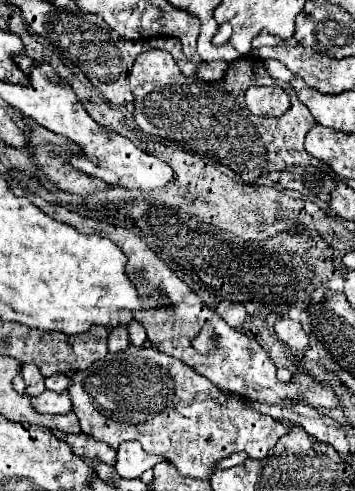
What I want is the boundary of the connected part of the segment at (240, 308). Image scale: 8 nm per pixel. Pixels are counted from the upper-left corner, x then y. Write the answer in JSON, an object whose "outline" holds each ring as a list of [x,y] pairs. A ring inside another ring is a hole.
{"outline":[[[225,300],[225,302],[221,302],[217,308],[215,308],[215,312],[227,322],[227,324],[231,324],[233,328],[237,328],[237,330],[243,330],[243,324],[245,324],[245,320],[247,320],[247,310],[245,310],[245,306],[241,304],[241,302],[229,302],[229,300]]]}

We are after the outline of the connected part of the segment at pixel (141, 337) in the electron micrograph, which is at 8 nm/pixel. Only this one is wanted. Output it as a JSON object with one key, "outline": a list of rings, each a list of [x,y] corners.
{"outline":[[[133,320],[129,326],[129,336],[131,336],[131,344],[135,344],[135,346],[141,346],[141,344],[145,344],[145,340],[147,340],[147,332],[145,332],[145,328],[137,322],[137,320]]]}

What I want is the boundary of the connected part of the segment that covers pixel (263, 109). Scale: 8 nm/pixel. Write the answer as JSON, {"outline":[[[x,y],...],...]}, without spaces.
{"outline":[[[251,86],[245,92],[245,106],[255,116],[279,118],[289,110],[289,94],[281,86]]]}

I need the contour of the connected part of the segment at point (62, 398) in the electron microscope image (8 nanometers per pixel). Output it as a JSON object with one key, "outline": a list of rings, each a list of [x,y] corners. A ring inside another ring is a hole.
{"outline":[[[45,390],[41,396],[33,396],[31,404],[41,414],[67,414],[73,410],[69,392],[51,392]]]}

